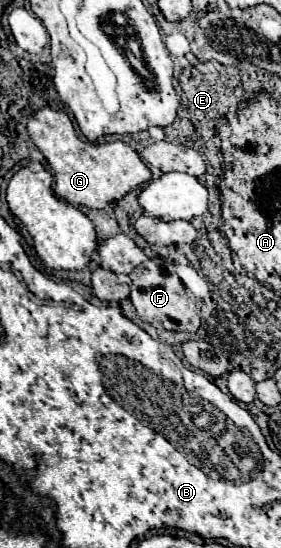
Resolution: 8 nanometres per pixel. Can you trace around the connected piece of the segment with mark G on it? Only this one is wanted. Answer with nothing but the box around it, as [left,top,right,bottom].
[27,108,151,208]

